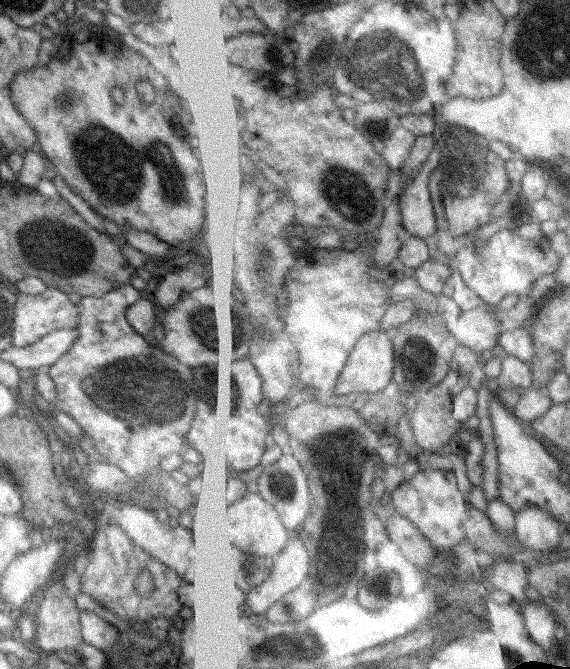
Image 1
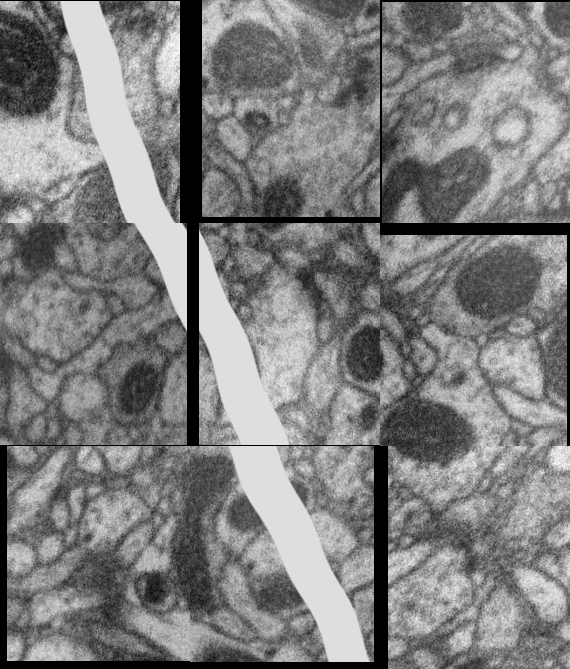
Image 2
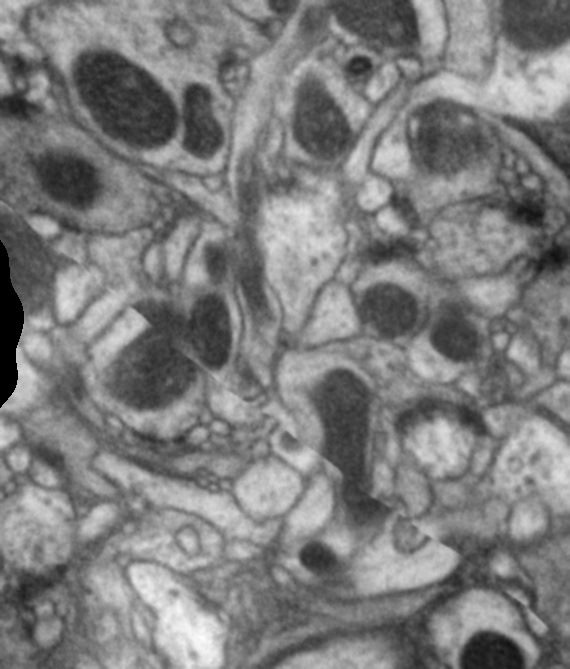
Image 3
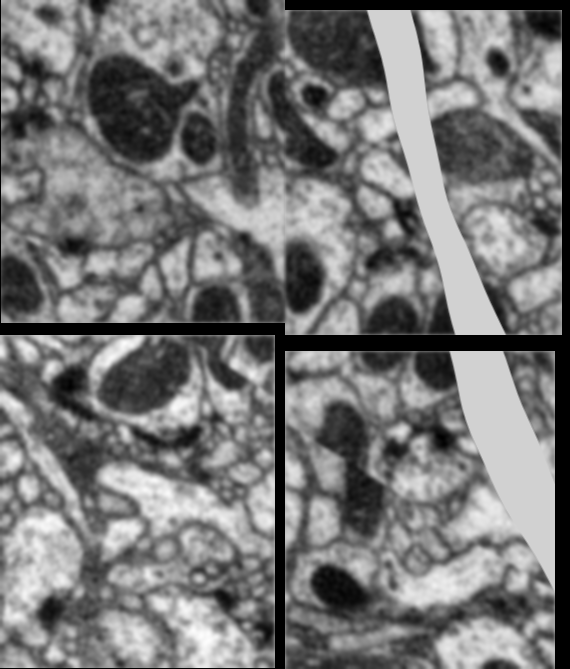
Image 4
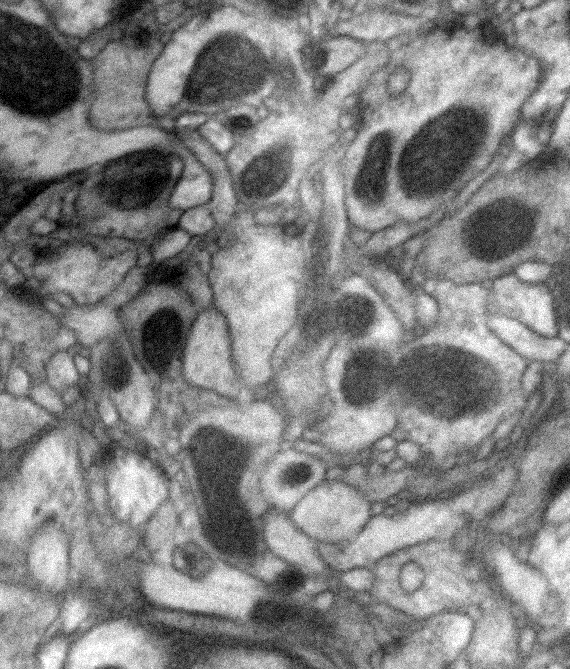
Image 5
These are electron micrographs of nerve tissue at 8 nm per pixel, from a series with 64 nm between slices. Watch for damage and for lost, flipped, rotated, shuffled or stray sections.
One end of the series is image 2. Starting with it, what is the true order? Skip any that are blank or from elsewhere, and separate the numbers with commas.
2, 1, 5, 3, 4

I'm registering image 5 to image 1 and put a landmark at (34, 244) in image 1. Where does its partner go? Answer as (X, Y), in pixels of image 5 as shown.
(521, 224)

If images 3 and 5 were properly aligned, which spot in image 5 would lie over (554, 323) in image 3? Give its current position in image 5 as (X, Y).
(31, 347)

